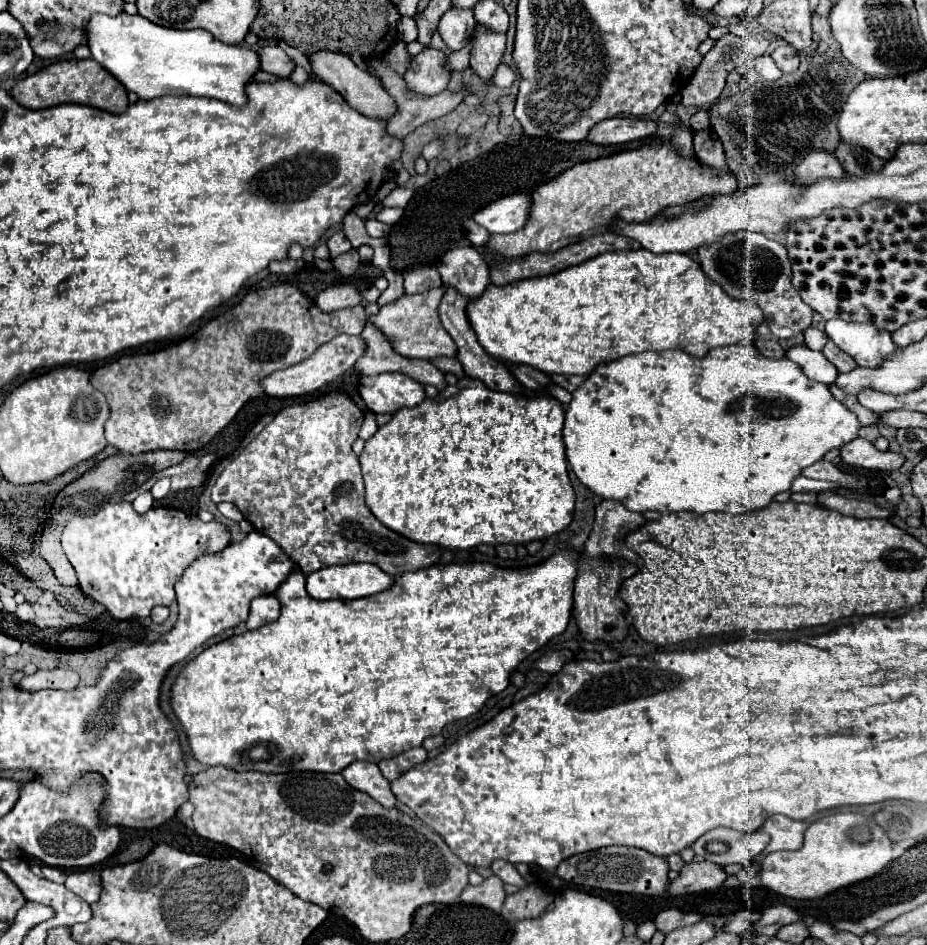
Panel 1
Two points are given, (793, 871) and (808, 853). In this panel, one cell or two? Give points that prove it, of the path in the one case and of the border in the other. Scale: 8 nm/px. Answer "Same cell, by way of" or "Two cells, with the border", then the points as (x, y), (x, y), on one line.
Same cell, by way of (795, 858)

